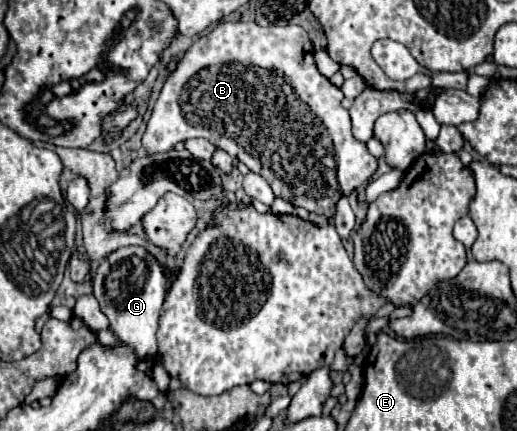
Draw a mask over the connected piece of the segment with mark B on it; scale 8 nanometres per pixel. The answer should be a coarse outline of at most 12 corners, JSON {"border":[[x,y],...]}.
{"border":[[224,22],[142,144],[190,138],[332,218],[378,158],[302,26]]}

